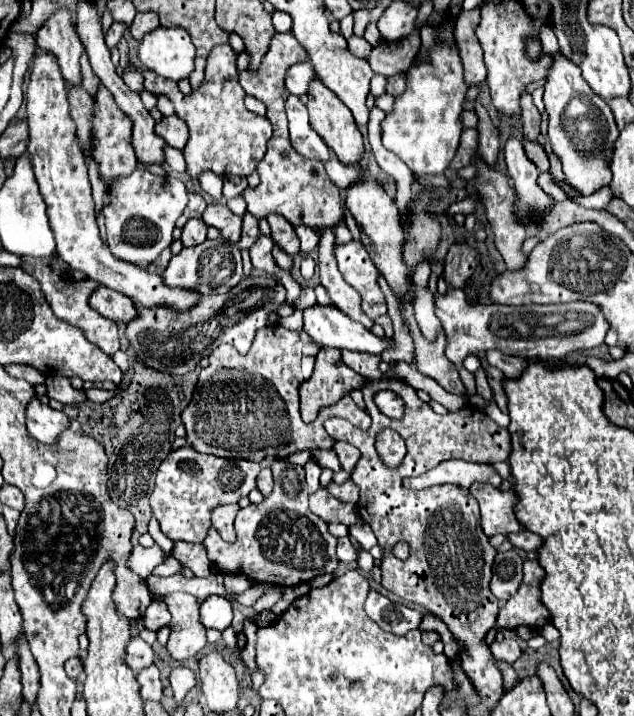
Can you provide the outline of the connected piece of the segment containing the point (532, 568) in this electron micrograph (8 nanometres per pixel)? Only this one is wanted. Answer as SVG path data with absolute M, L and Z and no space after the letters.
M533 560L523 562L523 580L507 604L499 610L499 628L513 630L515 626L529 626L529 628L541 628L549 622L549 612L545 612L545 606L539 602L539 584L541 584L541 566Z

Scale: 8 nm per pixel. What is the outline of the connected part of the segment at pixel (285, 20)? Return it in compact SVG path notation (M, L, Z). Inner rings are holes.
M273 12L273 26L275 32L287 32L291 30L291 18L285 12Z

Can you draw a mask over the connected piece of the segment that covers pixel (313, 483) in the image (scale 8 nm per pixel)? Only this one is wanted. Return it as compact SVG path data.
M309 460L305 466L305 474L307 474L307 490L313 494L319 488L319 476L321 476L321 466L315 460Z

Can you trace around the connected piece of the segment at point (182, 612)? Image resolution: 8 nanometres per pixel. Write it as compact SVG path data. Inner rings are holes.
M183 592L167 594L165 602L171 610L171 642L167 642L167 650L175 660L185 660L195 656L207 644L205 626L199 620L201 602Z

